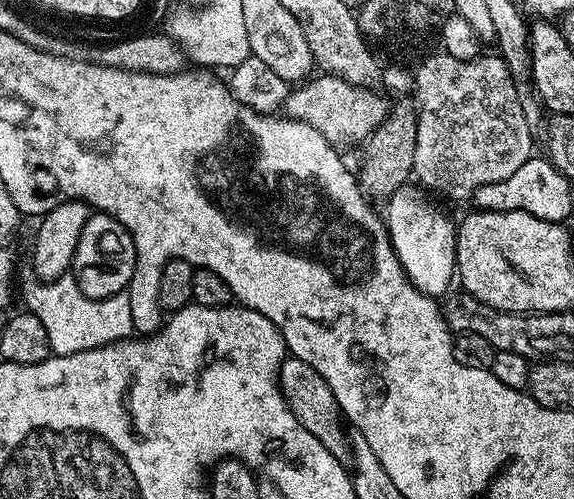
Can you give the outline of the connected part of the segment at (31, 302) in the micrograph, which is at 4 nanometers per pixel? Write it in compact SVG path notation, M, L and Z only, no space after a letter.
M68 274L59 276L57 280L31 283L24 288L23 307L42 324L51 355L78 354L82 350L90 350L103 344L112 344L115 340L125 339L131 333L128 331L132 328L134 317L130 310L127 291L95 300L82 294L80 287Z

